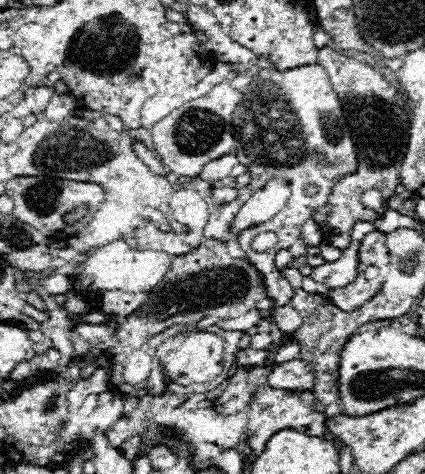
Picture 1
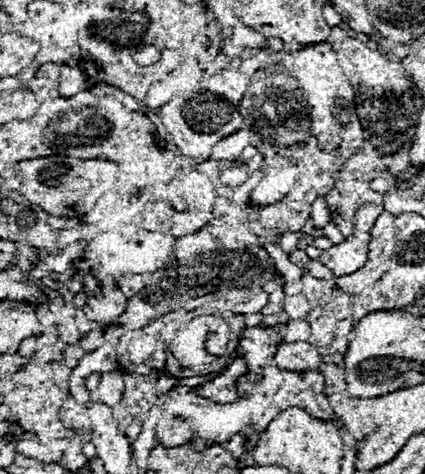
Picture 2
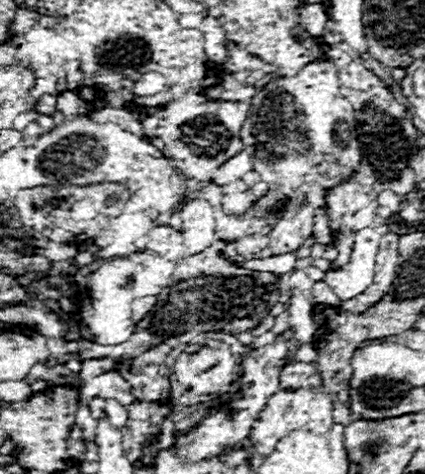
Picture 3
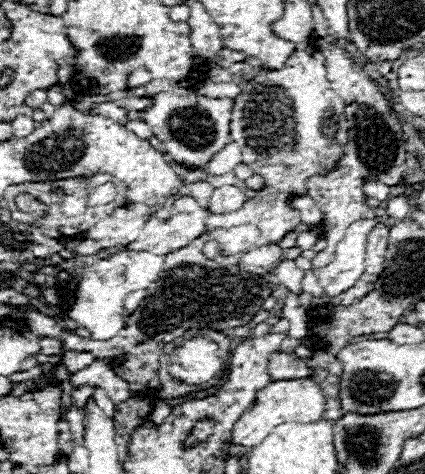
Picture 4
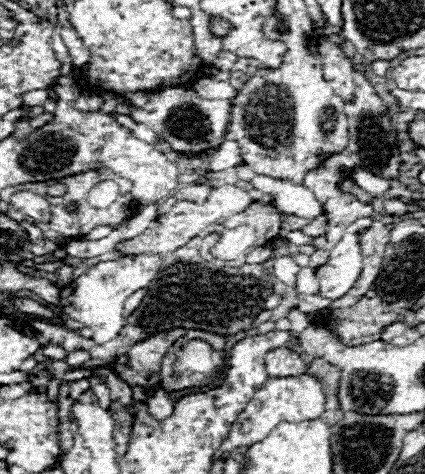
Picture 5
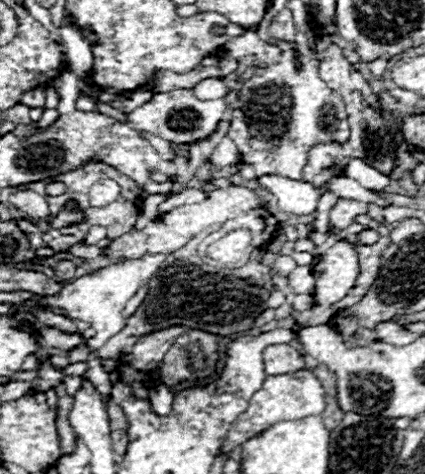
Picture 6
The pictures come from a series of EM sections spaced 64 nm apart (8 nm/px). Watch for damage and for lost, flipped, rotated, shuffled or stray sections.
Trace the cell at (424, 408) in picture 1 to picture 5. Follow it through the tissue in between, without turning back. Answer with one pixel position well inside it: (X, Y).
(361, 466)

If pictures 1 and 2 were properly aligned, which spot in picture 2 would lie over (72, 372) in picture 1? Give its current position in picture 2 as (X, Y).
(78, 352)

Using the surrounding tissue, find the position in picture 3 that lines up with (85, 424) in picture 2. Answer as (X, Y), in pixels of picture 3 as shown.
(91, 450)

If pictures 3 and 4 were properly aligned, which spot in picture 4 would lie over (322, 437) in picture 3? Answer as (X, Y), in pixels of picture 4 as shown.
(312, 431)

